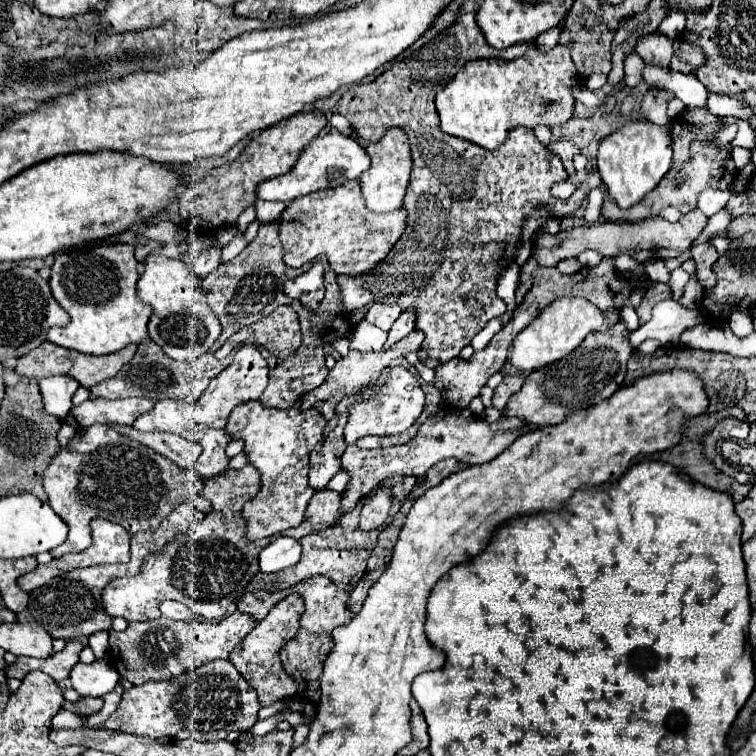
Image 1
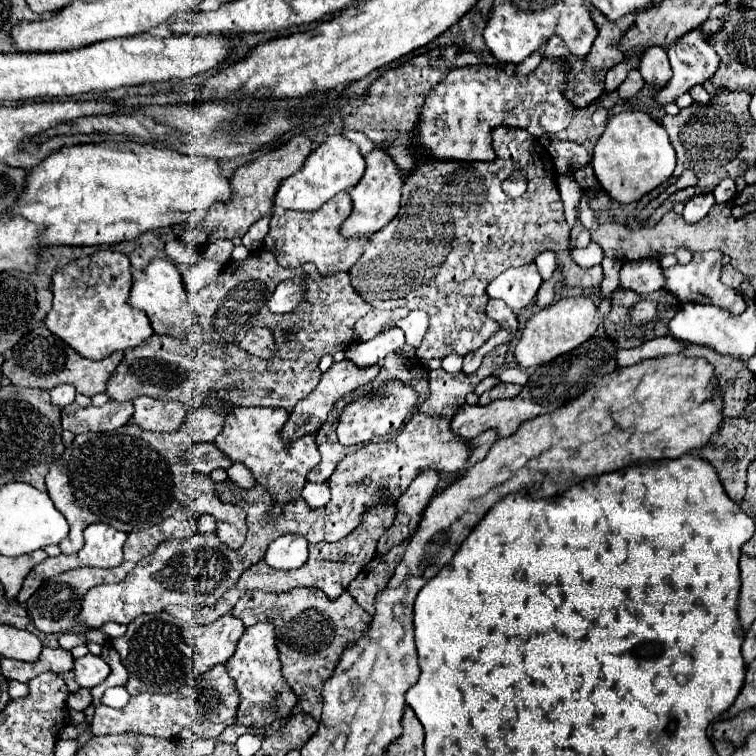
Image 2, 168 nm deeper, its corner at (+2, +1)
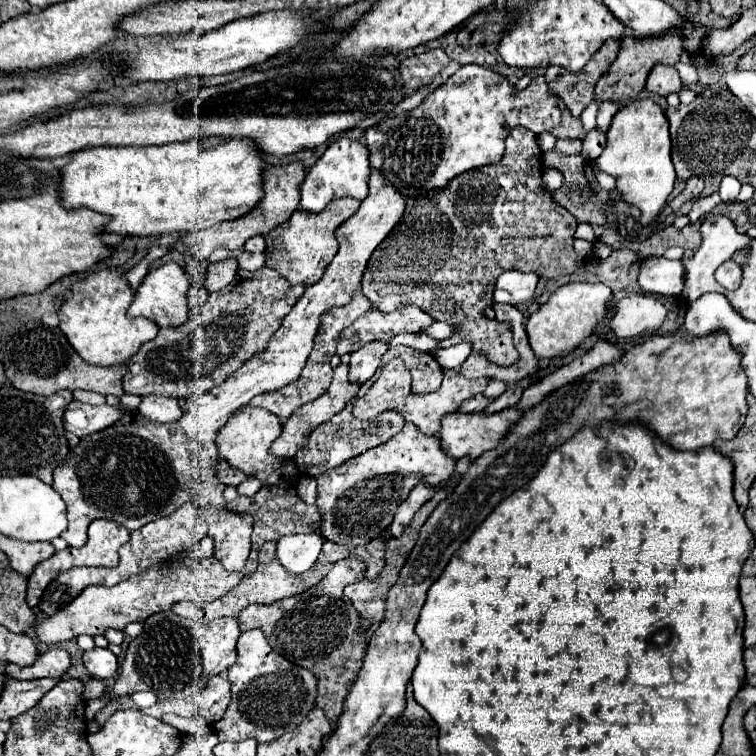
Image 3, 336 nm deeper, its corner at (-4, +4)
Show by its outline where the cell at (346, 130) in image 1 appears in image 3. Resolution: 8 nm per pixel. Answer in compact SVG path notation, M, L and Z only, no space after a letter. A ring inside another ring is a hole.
M464 65L454 75L450 75L444 85L436 87L416 109L396 115L382 125L368 127L364 139L370 151L370 167L382 171L402 195L416 197L424 195L424 191L446 187L452 177L464 171L498 163L504 155L504 139L512 127L524 125L538 135L556 129L560 119L562 111L558 107L558 97L550 91L544 75L536 75L526 89L516 89L508 77L494 73L484 65Z

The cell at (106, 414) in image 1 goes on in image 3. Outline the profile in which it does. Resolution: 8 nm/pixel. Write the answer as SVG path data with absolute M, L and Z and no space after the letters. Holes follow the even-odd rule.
M72 401L66 411L64 411L64 429L78 435L86 437L94 431L100 431L104 427L110 427L118 419L124 417L124 413L130 413L132 409L122 407L122 405L90 405L90 403L80 403Z

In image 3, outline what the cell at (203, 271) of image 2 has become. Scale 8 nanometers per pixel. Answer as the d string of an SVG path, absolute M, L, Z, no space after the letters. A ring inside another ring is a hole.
M190 285L190 291L188 291L188 301L190 301L190 307L200 307L208 301L208 289L204 285Z

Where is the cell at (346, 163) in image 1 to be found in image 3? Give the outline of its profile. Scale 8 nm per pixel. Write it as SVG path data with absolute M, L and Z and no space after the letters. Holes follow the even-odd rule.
M340 137L324 151L324 155L316 161L316 165L306 173L306 179L300 185L300 207L304 211L318 213L332 199L338 197L364 199L368 195L368 177L370 177L368 149L360 141Z

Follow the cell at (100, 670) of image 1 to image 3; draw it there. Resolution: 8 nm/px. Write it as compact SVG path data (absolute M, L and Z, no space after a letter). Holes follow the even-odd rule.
M94 647L92 651L86 651L82 659L84 659L84 667L88 669L90 677L112 679L118 675L118 661L110 649Z

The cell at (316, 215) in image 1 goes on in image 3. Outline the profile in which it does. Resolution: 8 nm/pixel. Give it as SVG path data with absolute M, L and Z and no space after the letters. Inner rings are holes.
M350 197L330 201L326 209L320 211L318 215L296 209L288 221L284 221L282 225L278 225L266 235L266 251L264 251L266 267L276 269L284 279L288 279L290 285L298 285L298 283L312 285L320 281L324 267L332 261L332 257L338 251L338 241L334 231L348 217L352 217L356 209L358 209L358 199L350 199Z

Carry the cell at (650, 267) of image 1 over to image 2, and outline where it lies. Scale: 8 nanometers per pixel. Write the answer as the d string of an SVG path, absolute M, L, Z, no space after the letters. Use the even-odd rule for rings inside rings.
M708 250L708 252L696 252L692 262L682 266L674 264L664 270L666 274L666 290L672 292L682 304L686 302L698 302L698 304L716 304L732 310L732 314L742 314L746 310L746 300L738 290L726 288L720 282L720 266L722 266L722 252L720 250Z

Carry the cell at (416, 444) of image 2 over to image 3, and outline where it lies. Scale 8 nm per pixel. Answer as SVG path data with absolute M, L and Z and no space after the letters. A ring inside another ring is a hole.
M404 423L402 431L386 443L318 477L316 505L322 509L322 537L346 547L366 545L390 525L398 503L408 497L418 481L438 487L452 477L454 469L456 459L442 451L438 437L424 435L414 423Z

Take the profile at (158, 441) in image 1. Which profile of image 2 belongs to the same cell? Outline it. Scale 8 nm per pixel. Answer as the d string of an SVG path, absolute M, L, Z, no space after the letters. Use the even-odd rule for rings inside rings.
M200 444L200 446L194 446L192 452L188 454L188 464L196 472L208 476L216 468L228 470L232 466L232 460L226 458L220 450L216 450L214 444Z

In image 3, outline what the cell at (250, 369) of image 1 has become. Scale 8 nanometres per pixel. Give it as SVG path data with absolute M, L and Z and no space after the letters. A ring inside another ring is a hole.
M376 169L370 175L368 187L370 191L360 203L360 209L336 229L340 249L326 267L324 277L304 291L294 309L284 317L282 327L270 339L266 351L254 355L210 393L188 399L186 413L178 421L154 423L144 419L140 413L126 415L118 423L80 439L68 459L54 469L52 487L68 507L68 529L60 537L70 547L82 547L86 543L88 525L96 517L116 521L128 531L134 531L158 517L170 515L190 501L208 523L208 535L216 541L214 555L220 563L228 571L240 571L244 567L250 555L254 519L246 513L232 513L226 509L225 485L214 477L214 465L218 459L216 435L230 415L246 405L254 395L276 391L300 377L300 371L312 351L314 335L320 327L320 315L330 307L346 305L352 299L352 293L360 289L360 279L372 251L400 221L406 205L404 195L400 195L400 191Z

